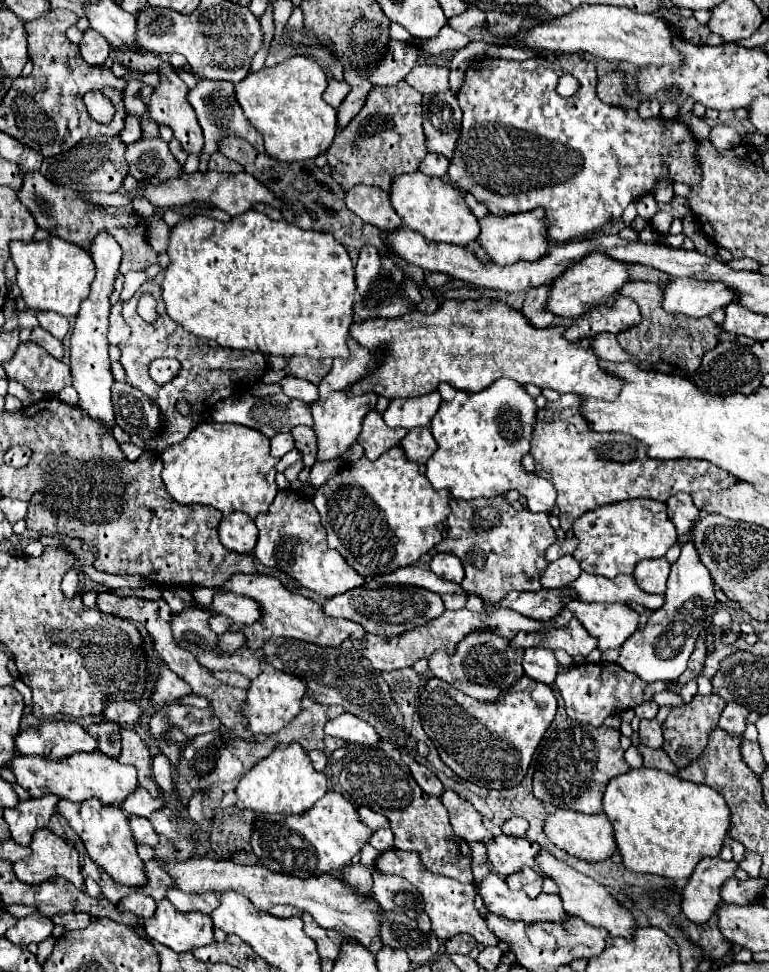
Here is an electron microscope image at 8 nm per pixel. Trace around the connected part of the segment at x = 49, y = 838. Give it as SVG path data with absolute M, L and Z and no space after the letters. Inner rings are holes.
M39 829L29 845L33 849L29 859L13 863L15 877L27 885L39 885L49 879L63 877L77 889L83 889L83 877L79 867L79 851L53 835L49 829Z

